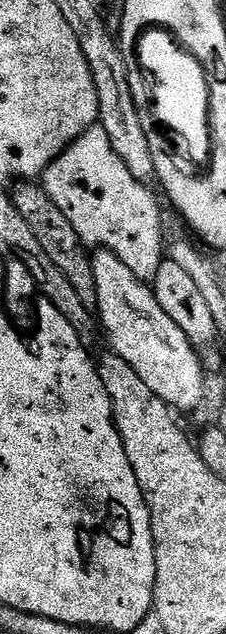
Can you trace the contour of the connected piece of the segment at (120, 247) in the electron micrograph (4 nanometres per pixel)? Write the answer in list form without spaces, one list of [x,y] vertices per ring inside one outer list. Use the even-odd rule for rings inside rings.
[[[101,125],[89,127],[76,142],[56,156],[46,174],[41,176],[40,183],[48,197],[56,201],[56,209],[72,221],[72,229],[76,229],[83,243],[95,243],[95,248],[116,253],[136,277],[154,280],[164,262],[162,211],[158,208],[158,199],[147,184],[128,173],[128,165],[120,161]]]

